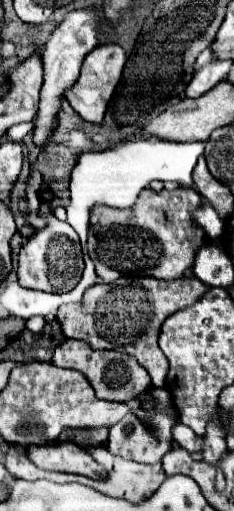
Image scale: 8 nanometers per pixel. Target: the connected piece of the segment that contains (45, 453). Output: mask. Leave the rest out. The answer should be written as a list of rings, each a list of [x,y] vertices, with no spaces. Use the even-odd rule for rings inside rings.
[[[75,443],[49,445],[49,447],[29,447],[29,459],[45,471],[77,473],[91,479],[107,479],[107,469],[93,461],[91,453],[77,447]]]

